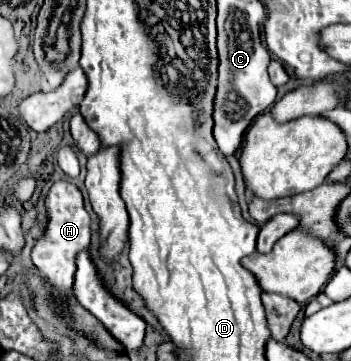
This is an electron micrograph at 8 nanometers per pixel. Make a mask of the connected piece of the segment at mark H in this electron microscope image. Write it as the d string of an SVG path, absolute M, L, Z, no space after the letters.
M58 181L52 185L52 189L46 197L46 209L48 209L50 221L46 227L46 235L42 239L38 239L36 247L32 249L32 261L38 267L40 275L48 277L48 281L54 287L54 293L58 297L72 295L76 253L84 251L90 245L90 217L84 209L84 199L82 199L80 189L68 181Z

